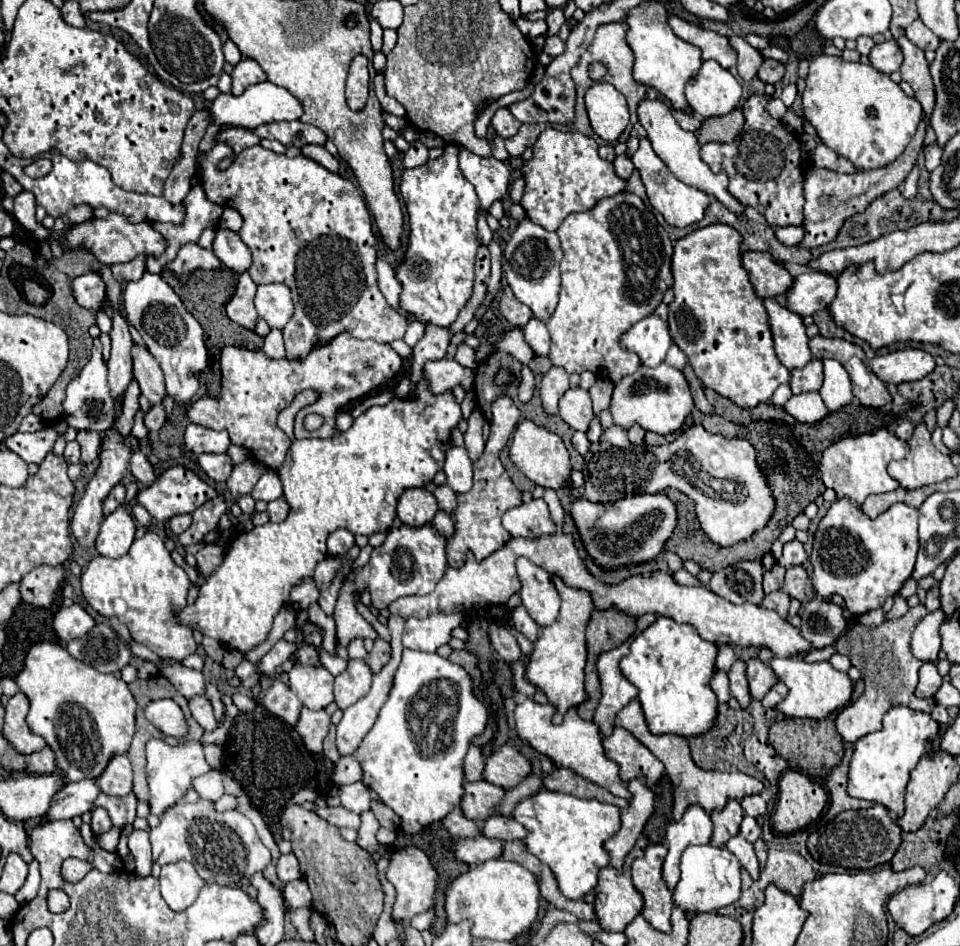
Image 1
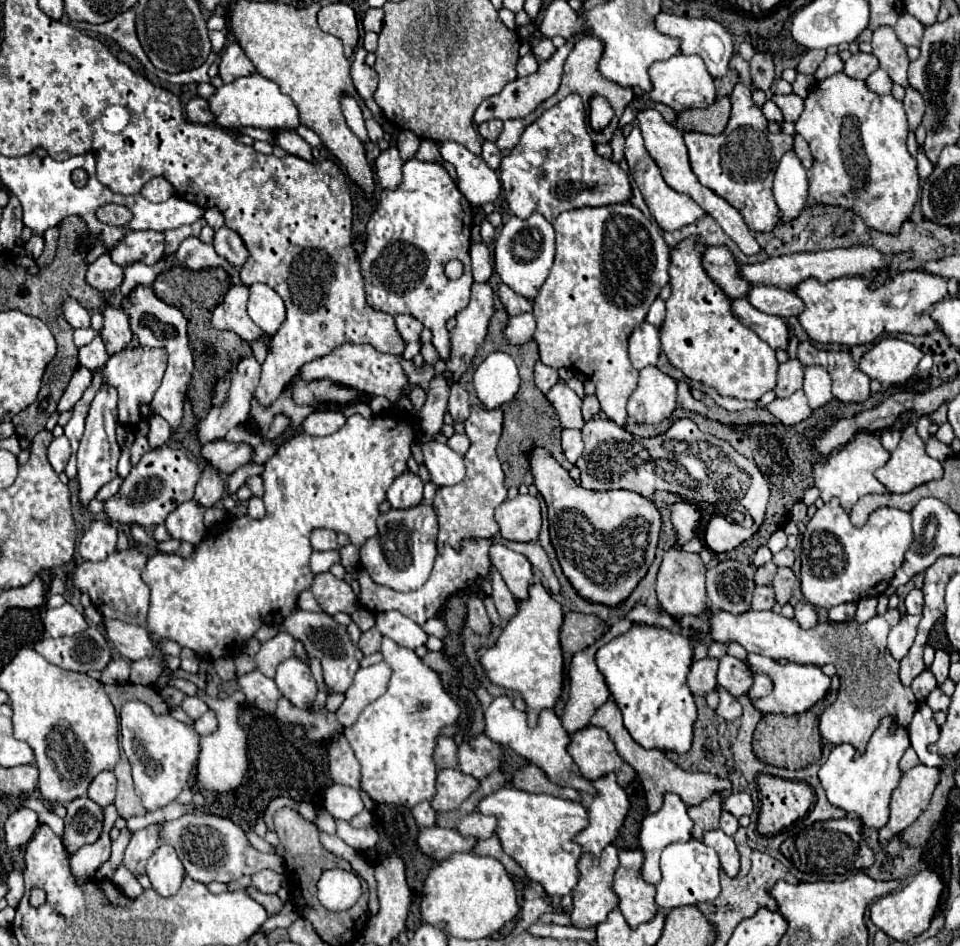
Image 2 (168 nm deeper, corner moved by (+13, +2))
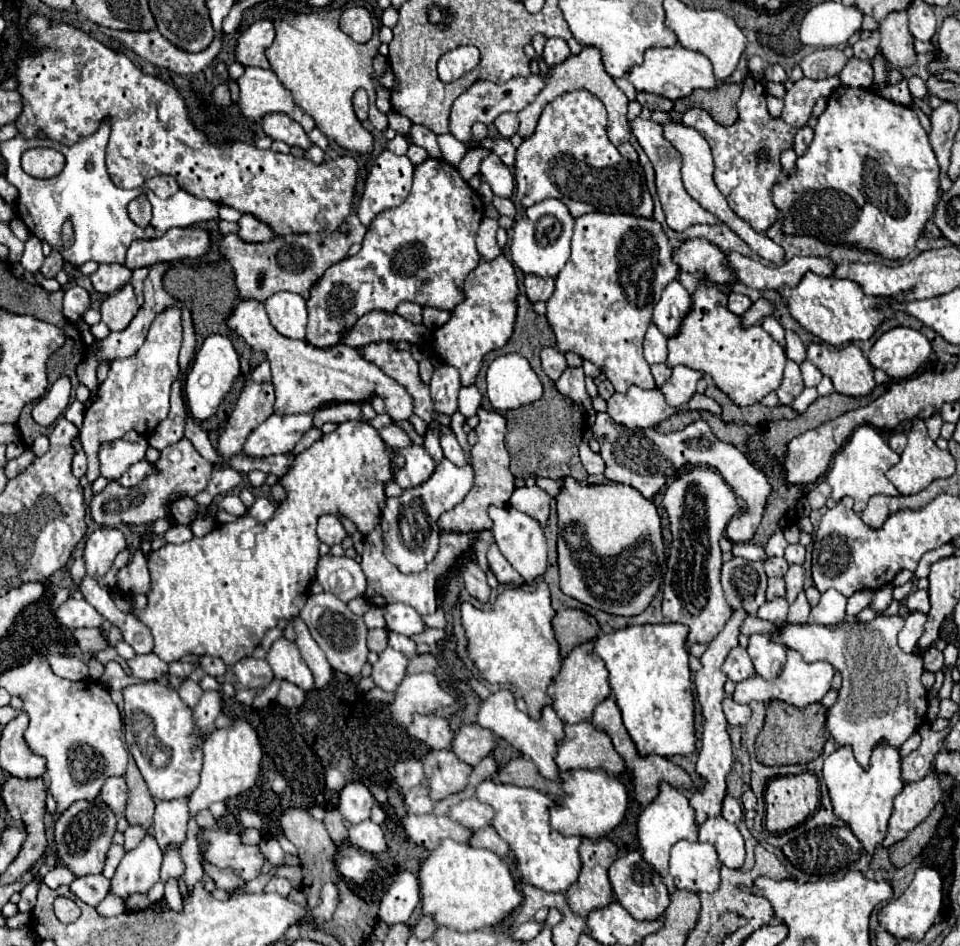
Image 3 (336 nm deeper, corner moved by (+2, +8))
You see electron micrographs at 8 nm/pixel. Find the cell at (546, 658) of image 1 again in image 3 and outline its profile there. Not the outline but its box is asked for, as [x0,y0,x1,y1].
[461,581,561,719]

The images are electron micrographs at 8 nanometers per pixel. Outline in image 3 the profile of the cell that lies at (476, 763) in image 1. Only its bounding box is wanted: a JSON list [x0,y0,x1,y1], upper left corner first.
[407,715,453,749]

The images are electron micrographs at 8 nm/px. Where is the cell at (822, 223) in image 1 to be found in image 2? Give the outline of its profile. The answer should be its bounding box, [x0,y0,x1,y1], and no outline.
[904,87,924,131]

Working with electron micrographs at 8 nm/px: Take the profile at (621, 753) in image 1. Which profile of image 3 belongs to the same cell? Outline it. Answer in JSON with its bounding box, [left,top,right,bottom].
[555,721,625,775]

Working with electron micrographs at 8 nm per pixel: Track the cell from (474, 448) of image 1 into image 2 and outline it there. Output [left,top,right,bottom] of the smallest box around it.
[448,433,470,455]

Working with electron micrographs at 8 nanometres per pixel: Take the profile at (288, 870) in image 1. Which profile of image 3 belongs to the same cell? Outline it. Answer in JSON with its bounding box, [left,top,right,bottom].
[265,877,293,897]

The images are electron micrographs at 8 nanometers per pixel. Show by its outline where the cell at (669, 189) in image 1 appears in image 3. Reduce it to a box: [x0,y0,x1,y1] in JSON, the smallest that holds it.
[631,117,719,231]

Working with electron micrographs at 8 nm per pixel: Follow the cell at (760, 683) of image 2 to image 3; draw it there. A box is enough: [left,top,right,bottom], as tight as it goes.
[747,633,787,679]

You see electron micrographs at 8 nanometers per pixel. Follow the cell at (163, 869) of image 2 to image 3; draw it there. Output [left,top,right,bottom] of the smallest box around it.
[153,799,187,847]

